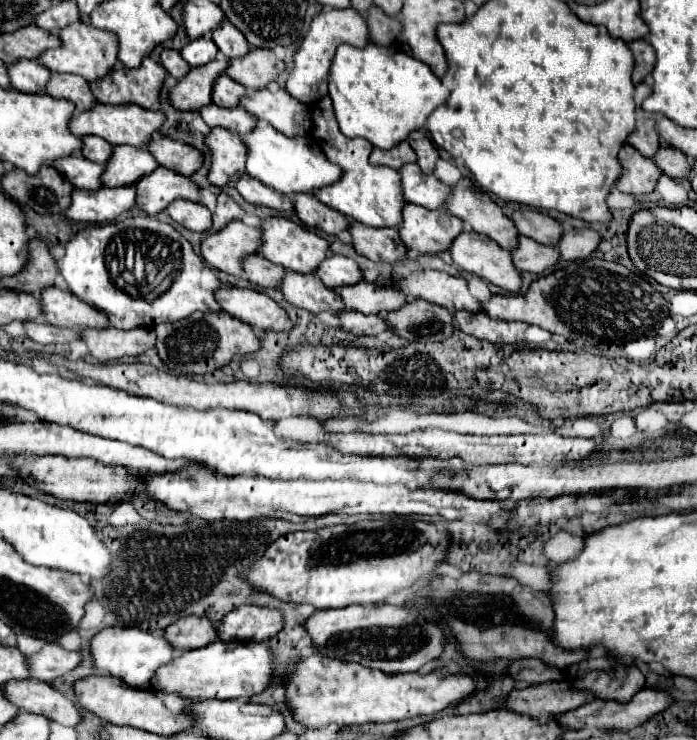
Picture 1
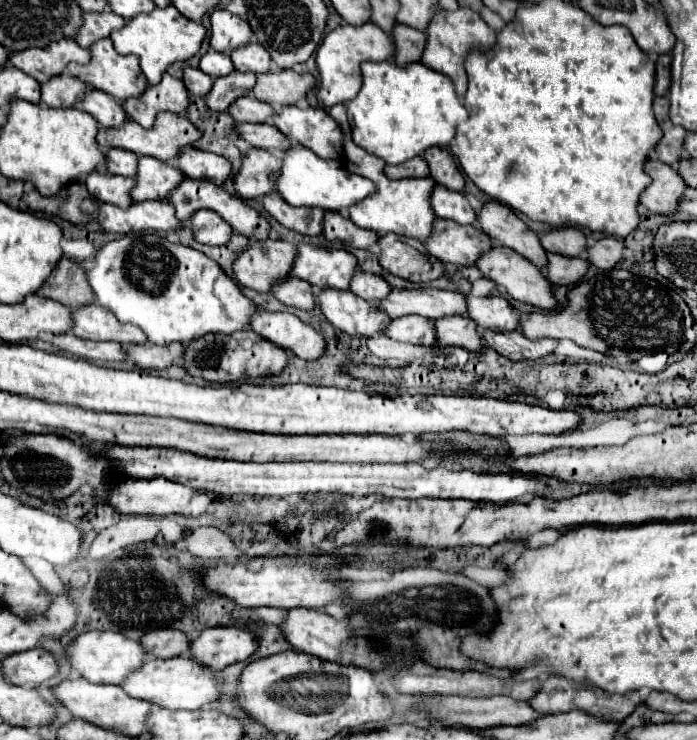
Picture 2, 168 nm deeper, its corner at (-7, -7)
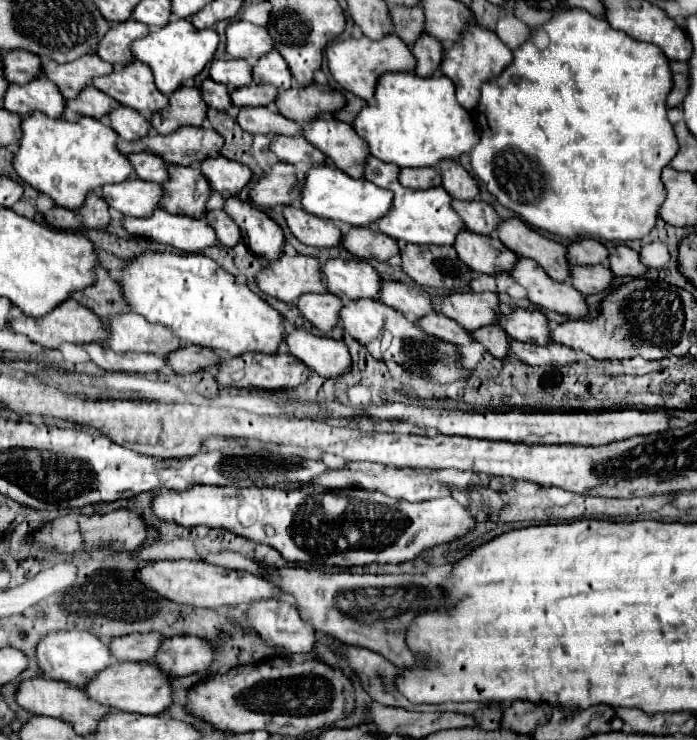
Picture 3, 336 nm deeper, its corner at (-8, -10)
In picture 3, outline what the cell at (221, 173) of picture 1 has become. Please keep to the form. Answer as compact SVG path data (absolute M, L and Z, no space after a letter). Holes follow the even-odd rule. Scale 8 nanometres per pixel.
M277 162L271 170L251 188L251 202L265 208L275 206L293 206L301 200L303 180L297 166Z

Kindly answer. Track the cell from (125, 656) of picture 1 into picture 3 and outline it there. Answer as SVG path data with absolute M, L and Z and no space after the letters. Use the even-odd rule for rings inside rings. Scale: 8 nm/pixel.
M51 630L37 644L37 664L39 664L41 676L49 678L49 680L69 682L79 688L87 680L91 680L91 676L95 676L95 672L99 672L101 668L105 668L113 662L115 660L109 652L107 642L93 636L91 632L83 632L83 630L69 630L69 632L67 630Z

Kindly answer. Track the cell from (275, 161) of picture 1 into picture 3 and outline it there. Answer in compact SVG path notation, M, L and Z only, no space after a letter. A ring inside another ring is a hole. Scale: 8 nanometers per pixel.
M323 164L307 172L301 206L321 218L345 224L345 226L369 226L379 218L387 216L393 206L393 192L379 188L369 180L353 180L333 164Z

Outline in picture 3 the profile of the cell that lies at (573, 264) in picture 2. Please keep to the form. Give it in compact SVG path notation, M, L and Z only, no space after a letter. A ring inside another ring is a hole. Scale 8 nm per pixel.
M607 264L595 266L573 266L571 268L571 284L585 296L605 292L613 282L613 272Z

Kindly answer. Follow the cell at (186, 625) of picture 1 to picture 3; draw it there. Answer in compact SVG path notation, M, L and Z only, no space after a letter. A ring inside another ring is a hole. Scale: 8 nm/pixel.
M157 632L151 634L127 634L119 638L111 638L109 650L115 660L133 660L133 662L149 662L157 654L163 636Z

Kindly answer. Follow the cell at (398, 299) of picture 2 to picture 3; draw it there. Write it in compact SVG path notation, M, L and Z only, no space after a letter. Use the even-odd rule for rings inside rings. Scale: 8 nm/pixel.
M463 292L445 296L443 300L435 300L435 310L443 312L445 316L451 316L465 330L473 332L475 328L493 324L501 316L501 302L499 294L495 292Z

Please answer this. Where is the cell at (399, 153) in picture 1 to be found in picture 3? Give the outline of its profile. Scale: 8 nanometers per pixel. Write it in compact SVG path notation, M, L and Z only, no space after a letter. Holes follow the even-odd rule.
M403 168L399 180L407 188L427 190L427 188L441 186L441 172L437 174L435 168Z

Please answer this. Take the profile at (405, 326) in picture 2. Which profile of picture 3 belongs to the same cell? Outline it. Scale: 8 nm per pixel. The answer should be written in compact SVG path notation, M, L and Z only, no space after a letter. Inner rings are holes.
M429 314L423 316L421 320L417 320L417 324L421 324L421 328L425 328L425 332L441 338L441 340L449 340L453 344L471 344L475 342L473 334L465 328L461 328L455 320L451 320L445 314Z

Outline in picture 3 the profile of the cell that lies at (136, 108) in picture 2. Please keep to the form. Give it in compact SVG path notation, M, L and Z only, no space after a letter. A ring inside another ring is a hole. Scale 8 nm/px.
M183 86L169 96L169 108L155 112L151 126L157 134L171 134L181 126L201 126L207 118L209 106L205 104L197 86Z

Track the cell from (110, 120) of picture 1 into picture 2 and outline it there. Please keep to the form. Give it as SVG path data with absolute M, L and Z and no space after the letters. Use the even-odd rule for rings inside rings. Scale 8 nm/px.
M160 113L154 121L154 125L150 129L144 129L140 127L136 121L130 121L126 119L124 125L118 129L118 127L112 127L112 129L100 129L98 131L98 145L102 147L120 147L120 149L126 149L126 151L132 151L136 155L150 155L150 157L156 157L160 161L168 161L168 159L174 159L176 153L180 153L182 147L188 147L192 145L192 141L196 141L200 137L200 131L196 127L190 125L190 121L184 117L184 115L176 115L176 113Z

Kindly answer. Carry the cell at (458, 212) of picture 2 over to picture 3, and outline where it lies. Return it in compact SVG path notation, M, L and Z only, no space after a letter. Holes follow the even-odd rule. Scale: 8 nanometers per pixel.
M453 200L453 208L459 212L459 216L463 218L465 226L471 230L471 232L477 232L477 234L493 234L501 220L497 216L497 212L493 210L491 204L487 202L479 202L479 200L473 200L473 202L463 202L463 200Z

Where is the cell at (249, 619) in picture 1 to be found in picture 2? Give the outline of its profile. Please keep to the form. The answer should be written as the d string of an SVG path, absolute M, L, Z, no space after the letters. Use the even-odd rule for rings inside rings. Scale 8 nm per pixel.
M234 625L204 629L202 635L190 645L192 657L212 669L224 669L232 663L246 661L256 649L258 637L248 629Z

